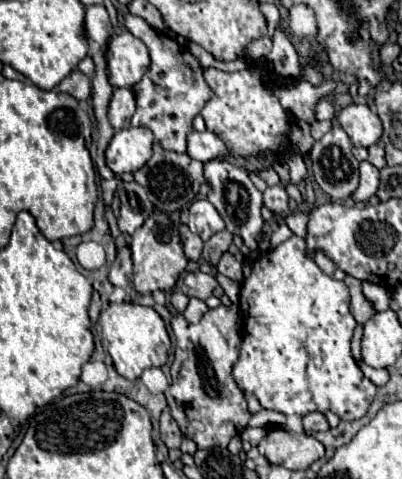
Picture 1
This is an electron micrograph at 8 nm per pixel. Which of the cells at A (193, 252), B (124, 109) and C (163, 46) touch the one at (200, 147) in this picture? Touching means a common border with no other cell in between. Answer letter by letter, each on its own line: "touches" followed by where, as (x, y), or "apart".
A: apart
B: apart
C: touches (187, 139)

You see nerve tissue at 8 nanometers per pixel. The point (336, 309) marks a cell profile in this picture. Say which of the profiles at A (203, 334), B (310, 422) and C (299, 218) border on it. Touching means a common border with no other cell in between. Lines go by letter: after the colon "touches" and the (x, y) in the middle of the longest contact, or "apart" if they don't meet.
A: touches (237, 358)
B: touches (313, 411)
C: touches (298, 236)

